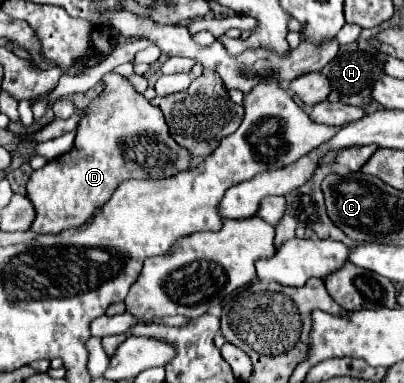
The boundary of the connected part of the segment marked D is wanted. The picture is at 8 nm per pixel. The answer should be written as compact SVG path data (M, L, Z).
M107 72L103 82L103 92L87 106L87 114L77 128L73 150L49 160L41 170L35 170L27 182L27 196L37 210L31 230L37 234L61 234L63 230L79 228L113 196L123 180L159 180L189 168L191 156L179 148L167 132L161 110L151 106L149 100L117 72Z

